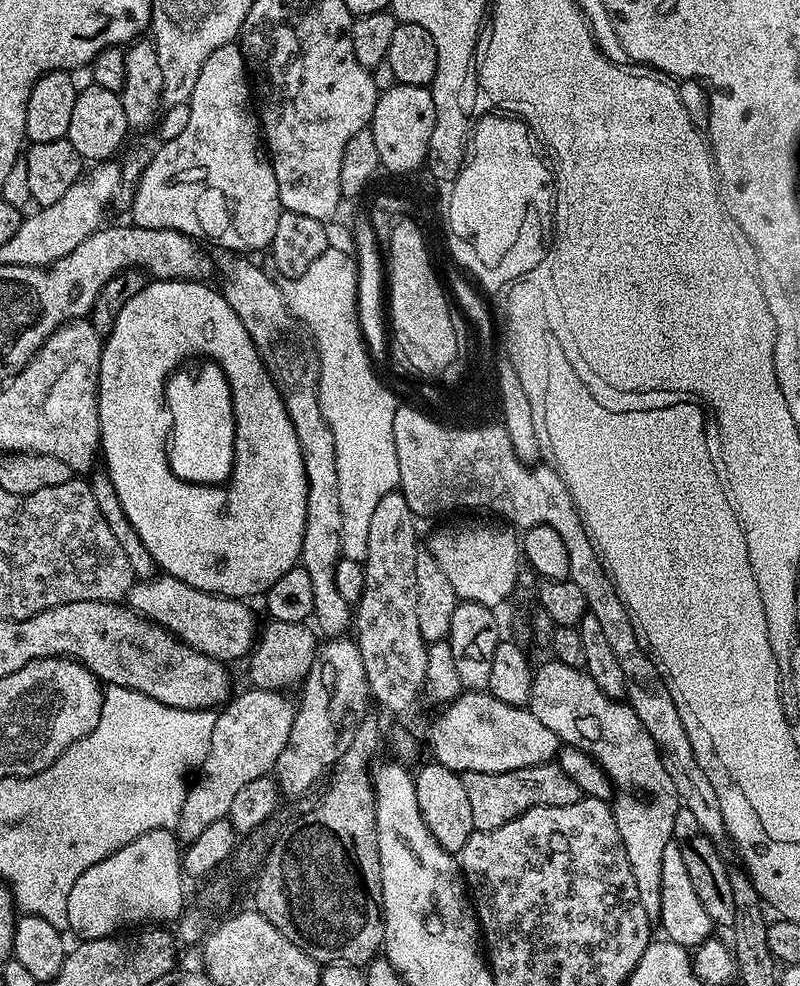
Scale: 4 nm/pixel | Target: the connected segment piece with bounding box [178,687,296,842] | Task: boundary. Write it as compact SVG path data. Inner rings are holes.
M249 687L248 692L233 695L216 712L214 734L210 734L210 750L200 763L198 775L191 781L178 825L181 841L191 842L214 822L225 819L234 798L254 778L269 775L278 762L278 754L286 750L290 726L294 726L296 709L283 691Z

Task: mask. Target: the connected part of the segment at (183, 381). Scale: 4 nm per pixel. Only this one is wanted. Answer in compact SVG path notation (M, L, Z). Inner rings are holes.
M201 361L194 368L184 366L177 369L170 378L171 388L168 400L168 409L174 422L180 420L180 412L184 416L196 416L200 424L192 424L188 432L180 436L180 452L184 456L208 456L212 452L210 466L214 470L212 476L208 476L208 484L225 483L231 476L233 462L236 453L236 428L233 425L232 392L229 390L228 379L224 372L212 361ZM173 396L173 397L172 397ZM176 400L184 400L179 404Z

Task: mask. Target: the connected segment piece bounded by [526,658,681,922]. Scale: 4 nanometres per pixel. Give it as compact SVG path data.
M548 658L541 668L539 665L533 671L526 707L534 714L534 718L538 718L538 722L542 722L542 726L554 730L556 737L567 747L590 754L590 758L600 765L600 769L611 780L614 789L610 801L612 813L622 846L626 850L626 858L630 862L630 874L634 874L634 886L638 886L638 902L642 910L646 910L649 921L659 921L662 916L662 850L666 850L666 842L673 840L674 814L678 814L681 807L678 790L674 790L674 782L670 782L670 774L666 774L666 766L662 766L654 738L646 734L646 726L638 722L638 714L634 714L627 702L602 694L594 678L590 678L584 668L566 666L555 658Z

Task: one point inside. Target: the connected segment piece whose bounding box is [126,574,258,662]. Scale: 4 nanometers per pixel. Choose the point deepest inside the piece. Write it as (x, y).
(222, 627)

